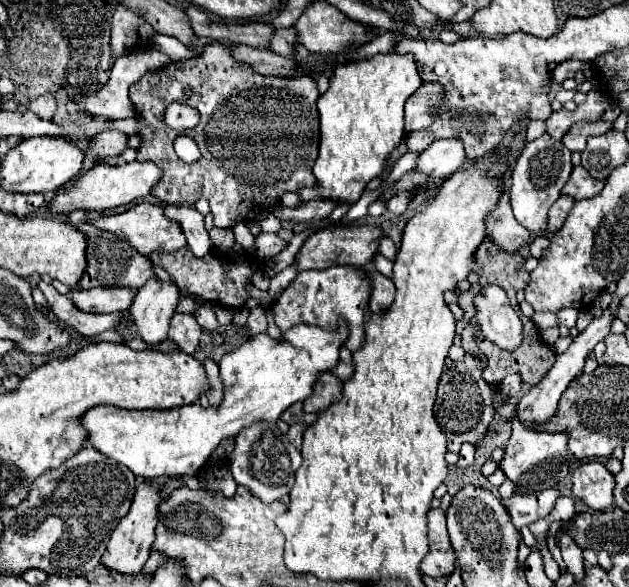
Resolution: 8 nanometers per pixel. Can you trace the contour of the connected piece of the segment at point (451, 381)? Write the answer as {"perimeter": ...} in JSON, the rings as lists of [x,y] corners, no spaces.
{"perimeter":[[[462,341],[464,349],[468,351],[466,357],[458,363],[454,363],[452,369],[444,369],[440,385],[438,385],[438,397],[434,405],[434,417],[442,429],[442,433],[448,439],[448,451],[460,453],[462,443],[476,443],[488,429],[494,407],[492,407],[492,391],[490,385],[482,379],[482,365],[484,361],[480,355],[474,353],[476,341]]]}

